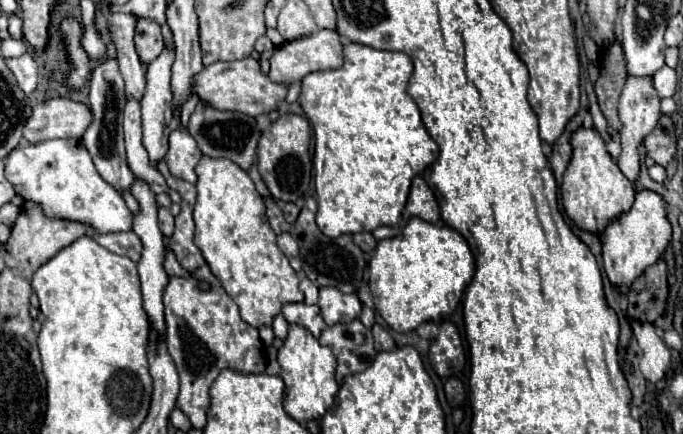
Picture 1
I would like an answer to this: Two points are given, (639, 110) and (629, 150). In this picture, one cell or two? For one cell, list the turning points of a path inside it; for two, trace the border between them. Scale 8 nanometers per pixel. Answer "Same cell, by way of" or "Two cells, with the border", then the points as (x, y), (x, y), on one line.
Same cell, by way of (632, 145)

